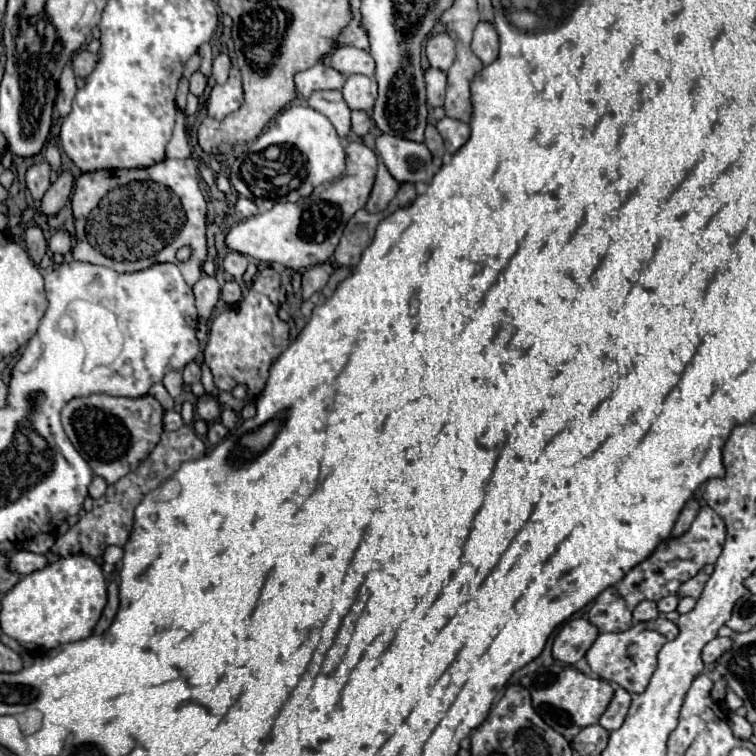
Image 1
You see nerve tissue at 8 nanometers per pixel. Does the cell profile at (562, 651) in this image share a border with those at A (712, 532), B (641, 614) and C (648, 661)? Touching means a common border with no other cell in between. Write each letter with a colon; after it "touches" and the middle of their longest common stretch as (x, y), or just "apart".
A: touches (593, 624)
B: apart
C: touches (591, 645)

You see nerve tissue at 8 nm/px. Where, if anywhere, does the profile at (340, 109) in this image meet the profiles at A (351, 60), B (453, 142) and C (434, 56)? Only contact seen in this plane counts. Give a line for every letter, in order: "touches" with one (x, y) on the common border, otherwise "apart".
A: apart
B: apart
C: apart

